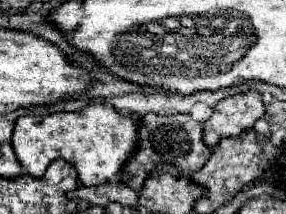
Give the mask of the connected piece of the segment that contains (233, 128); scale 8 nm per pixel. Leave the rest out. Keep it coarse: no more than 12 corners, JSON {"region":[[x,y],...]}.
{"region":[[261,93],[225,97],[203,123],[203,141],[251,129],[265,115]]}

